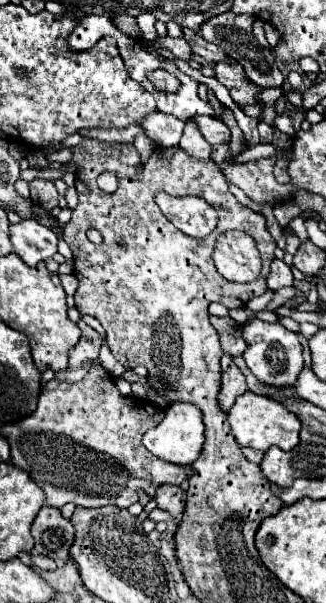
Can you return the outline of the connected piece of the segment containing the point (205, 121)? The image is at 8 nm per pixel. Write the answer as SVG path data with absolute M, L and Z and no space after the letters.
M193 116L193 122L197 124L199 132L203 134L203 138L209 142L209 144L223 144L231 138L229 134L229 128L217 120L217 118L211 118L211 116Z

